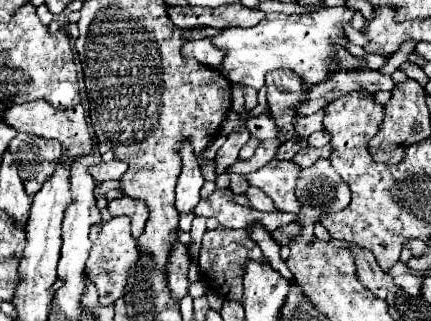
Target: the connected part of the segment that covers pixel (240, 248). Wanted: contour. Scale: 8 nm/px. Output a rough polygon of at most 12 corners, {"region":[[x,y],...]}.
{"region":[[245,230],[205,232],[197,264],[209,290],[241,300],[247,260],[265,256]]}

